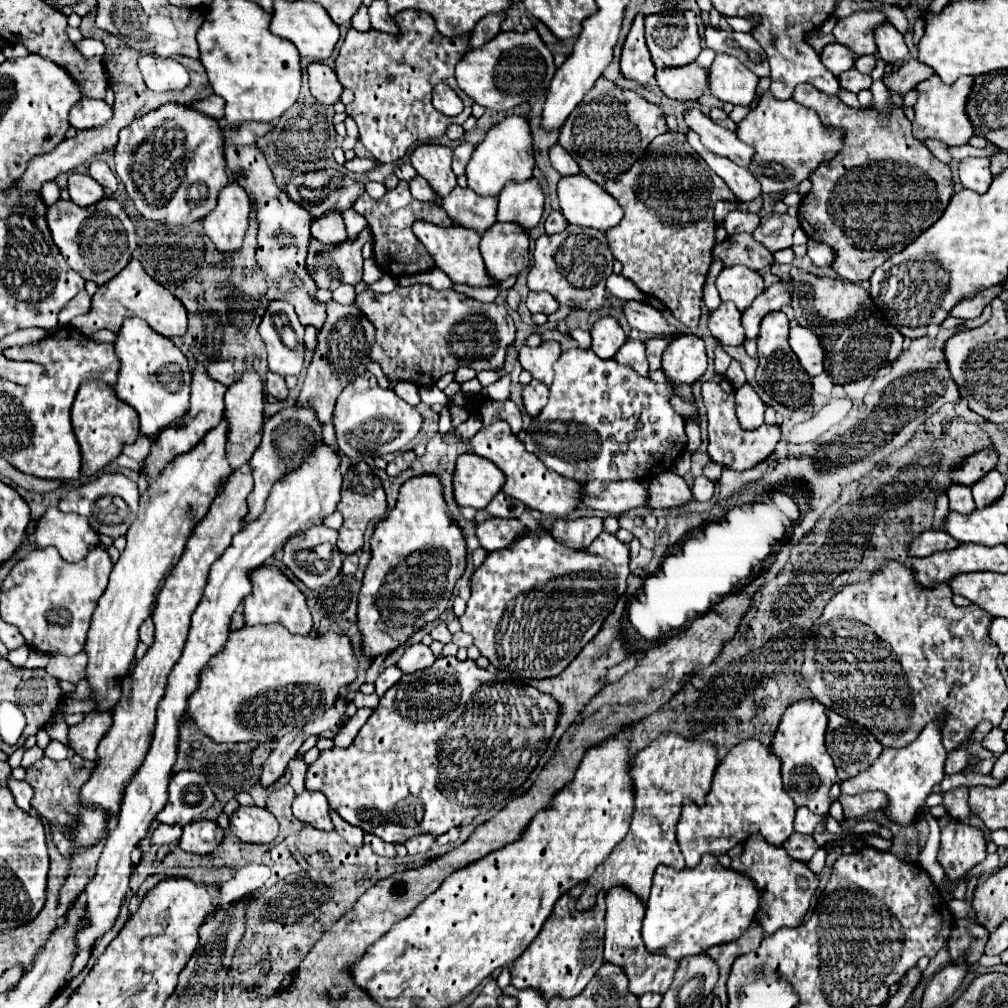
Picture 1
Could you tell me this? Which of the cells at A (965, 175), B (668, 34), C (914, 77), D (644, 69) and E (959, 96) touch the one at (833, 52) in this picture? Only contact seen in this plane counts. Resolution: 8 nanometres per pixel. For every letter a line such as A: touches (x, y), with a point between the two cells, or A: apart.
A: apart
B: apart
C: apart
D: apart
E: apart

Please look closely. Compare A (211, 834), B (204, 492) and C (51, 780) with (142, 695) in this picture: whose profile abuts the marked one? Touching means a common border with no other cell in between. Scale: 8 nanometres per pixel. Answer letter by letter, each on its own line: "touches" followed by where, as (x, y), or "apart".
A: apart
B: touches (182, 553)
C: touches (79, 792)

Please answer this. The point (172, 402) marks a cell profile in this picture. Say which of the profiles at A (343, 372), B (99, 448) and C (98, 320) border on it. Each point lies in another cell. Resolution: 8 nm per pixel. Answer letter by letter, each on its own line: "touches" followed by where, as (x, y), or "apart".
A: apart
B: touches (129, 405)
C: touches (147, 323)

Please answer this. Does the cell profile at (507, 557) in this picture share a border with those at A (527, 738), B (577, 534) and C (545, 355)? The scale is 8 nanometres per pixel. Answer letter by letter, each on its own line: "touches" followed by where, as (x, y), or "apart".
A: touches (505, 672)
B: touches (568, 544)
C: apart

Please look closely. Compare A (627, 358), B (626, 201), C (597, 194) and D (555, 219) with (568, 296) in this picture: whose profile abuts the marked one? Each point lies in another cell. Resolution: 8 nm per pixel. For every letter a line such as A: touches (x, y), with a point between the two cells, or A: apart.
A: apart
B: touches (608, 246)
C: touches (587, 226)
D: touches (558, 231)

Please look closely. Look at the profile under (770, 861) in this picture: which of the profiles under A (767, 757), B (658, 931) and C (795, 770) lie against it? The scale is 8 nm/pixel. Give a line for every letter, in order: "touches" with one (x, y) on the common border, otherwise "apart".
A: touches (764, 838)
B: touches (755, 885)
C: apart

